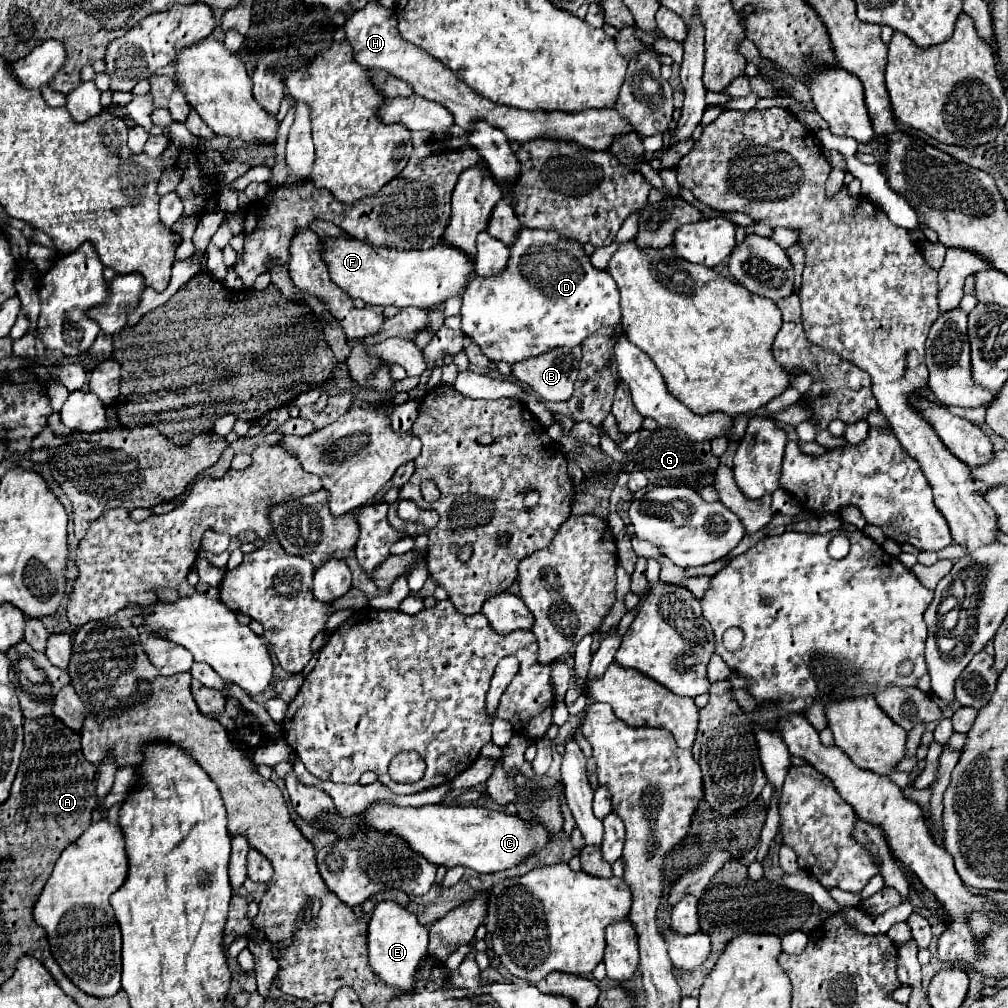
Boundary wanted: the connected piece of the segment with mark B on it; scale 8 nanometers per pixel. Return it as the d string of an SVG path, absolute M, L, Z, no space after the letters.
M581 346L553 348L543 356L525 358L513 364L511 374L543 400L567 400L573 392L581 360Z

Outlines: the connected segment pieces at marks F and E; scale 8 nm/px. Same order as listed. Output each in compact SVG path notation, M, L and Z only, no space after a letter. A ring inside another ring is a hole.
M343 236L339 240L331 240L331 244L323 244L323 258L327 260L329 272L333 282L343 288L351 298L361 298L369 306L413 306L413 308L433 308L453 296L459 296L467 290L467 284L475 276L475 262L471 260L469 254L463 250L449 246L447 242L439 242L437 246L429 250L409 250L409 252L399 252L395 248L373 248L365 242L359 242L355 238Z
M379 902L371 922L369 922L369 934L367 934L367 948L369 948L369 966L373 972L385 982L387 986L393 986L401 992L413 992L415 988L415 974L419 970L419 964L427 956L427 942L429 934L427 928L421 926L415 918L415 914L395 902Z

